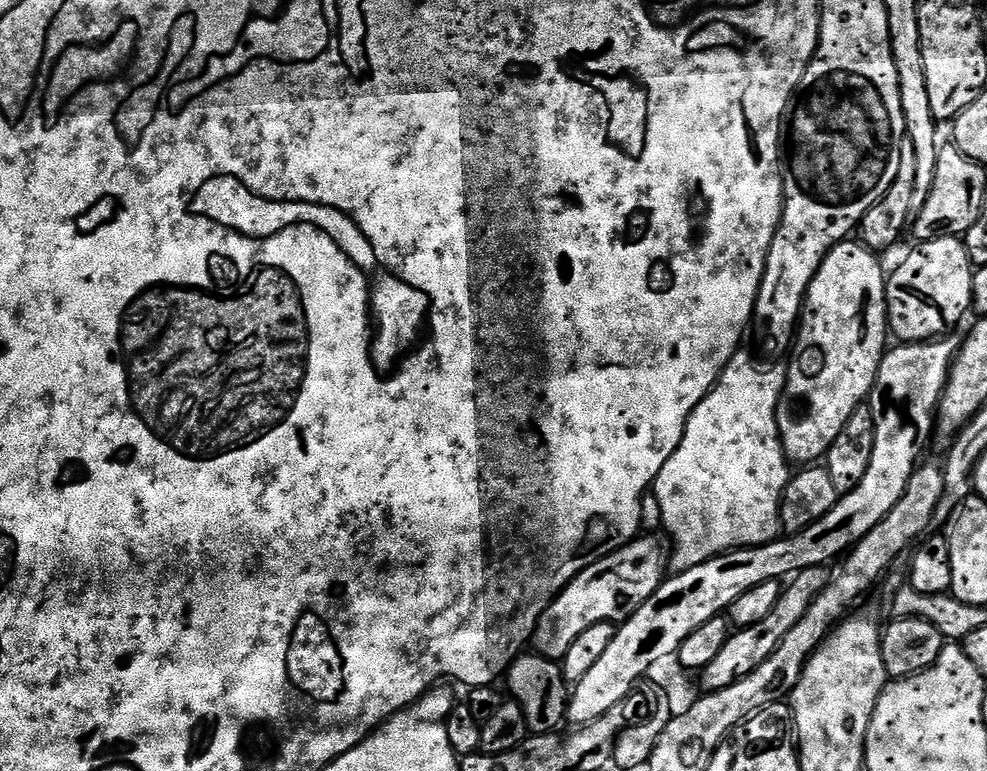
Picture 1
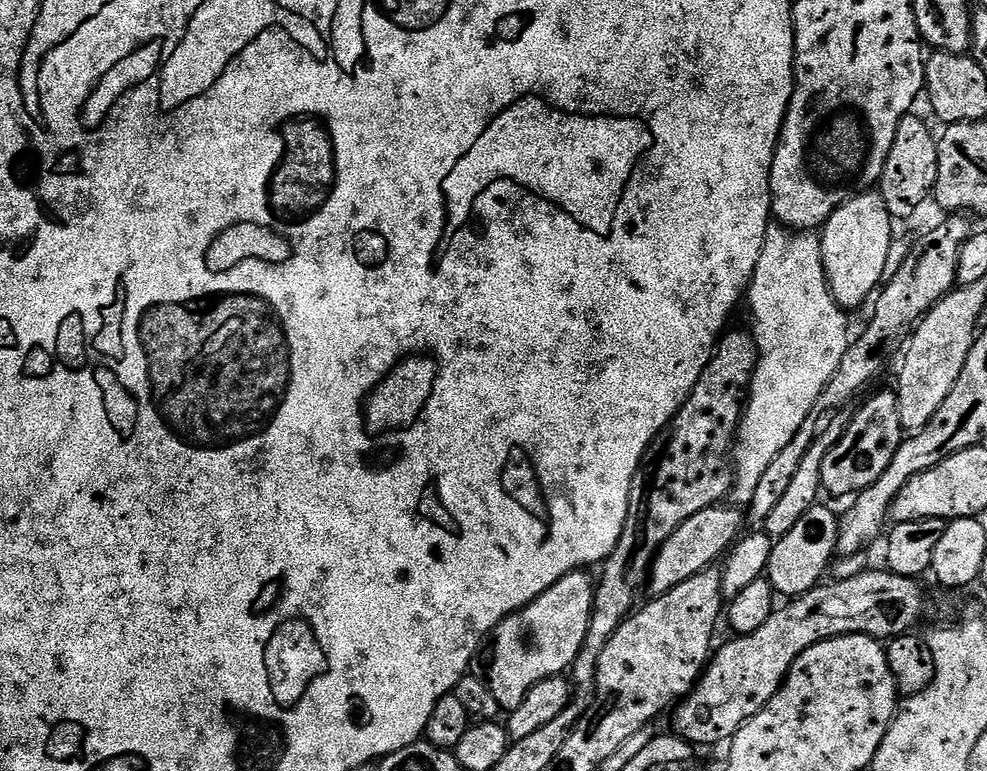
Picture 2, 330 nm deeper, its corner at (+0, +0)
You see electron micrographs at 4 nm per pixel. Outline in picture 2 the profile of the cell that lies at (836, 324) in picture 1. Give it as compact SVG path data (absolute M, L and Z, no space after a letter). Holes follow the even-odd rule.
M876 190L861 192L845 200L822 225L819 238L824 273L839 308L860 308L867 302L868 295L870 300L881 287L887 254L894 243L892 227L894 221L886 210L886 202L882 202Z

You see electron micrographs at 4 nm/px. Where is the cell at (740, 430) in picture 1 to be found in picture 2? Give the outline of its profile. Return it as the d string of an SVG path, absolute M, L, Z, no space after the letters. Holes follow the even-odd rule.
M779 222L769 223L758 266L748 285L746 304L747 300L748 308L752 311L750 335L756 341L758 359L730 457L734 469L730 500L736 506L752 503L754 489L758 486L762 473L770 466L770 462L774 462L774 458L786 447L790 438L798 434L802 422L806 422L810 410L814 410L814 402L818 402L822 390L826 390L830 378L834 378L834 370L838 370L850 343L848 320L844 317L847 315L845 309L837 306L832 291L828 288L820 253L820 238L815 231L793 230L785 228Z

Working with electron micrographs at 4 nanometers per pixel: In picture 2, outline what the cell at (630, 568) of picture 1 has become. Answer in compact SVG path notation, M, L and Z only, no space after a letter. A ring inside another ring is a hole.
M713 506L694 514L694 518L686 518L686 522L682 522L682 526L678 526L678 530L674 530L672 537L661 546L652 560L650 588L652 584L653 597L674 590L674 586L694 578L694 574L698 574L703 568L713 567L740 539L742 535L740 527L745 527L745 517L739 507L724 507Z

